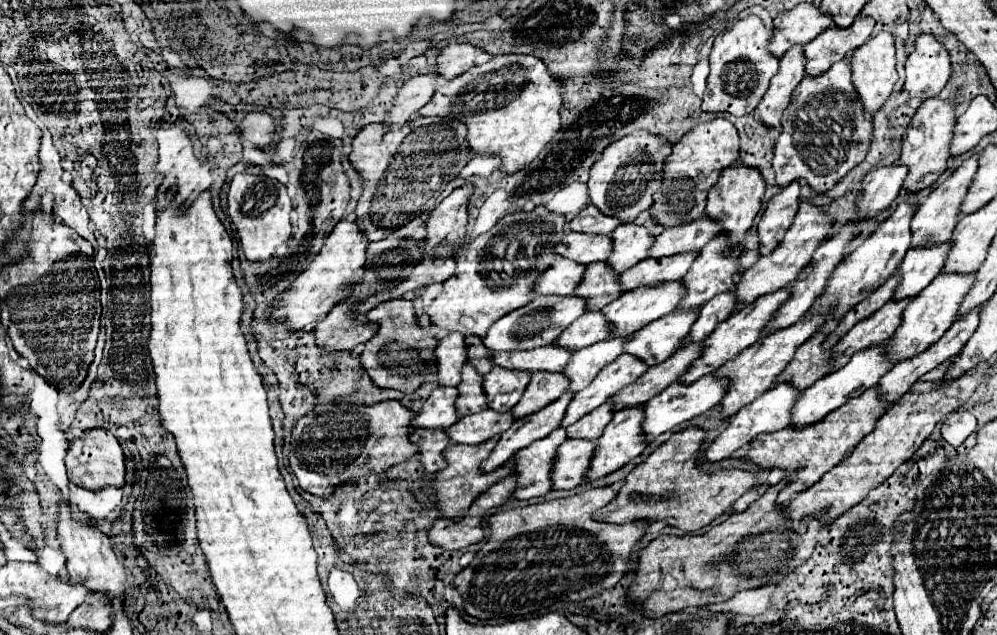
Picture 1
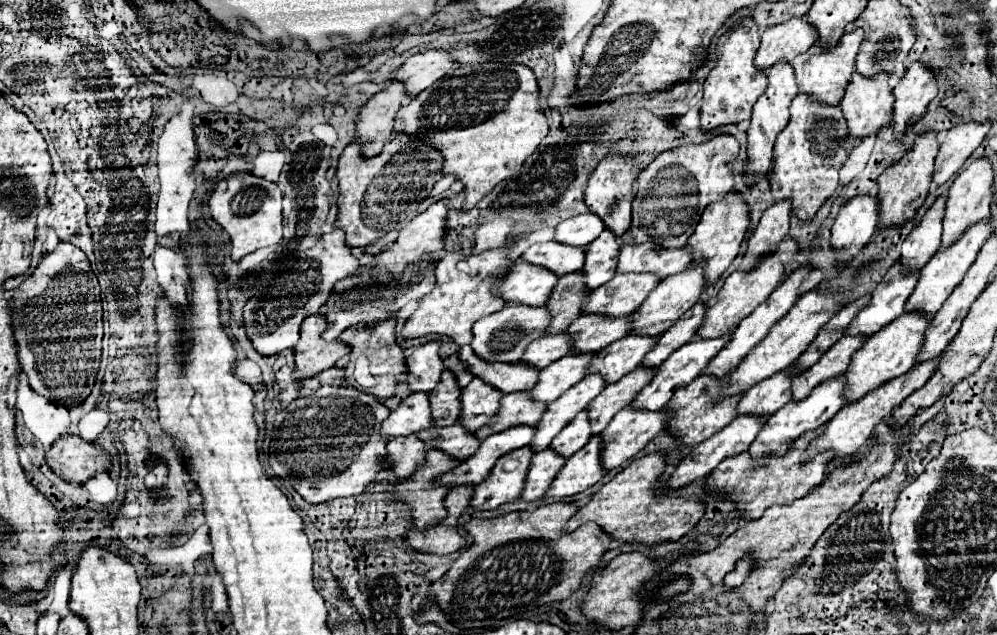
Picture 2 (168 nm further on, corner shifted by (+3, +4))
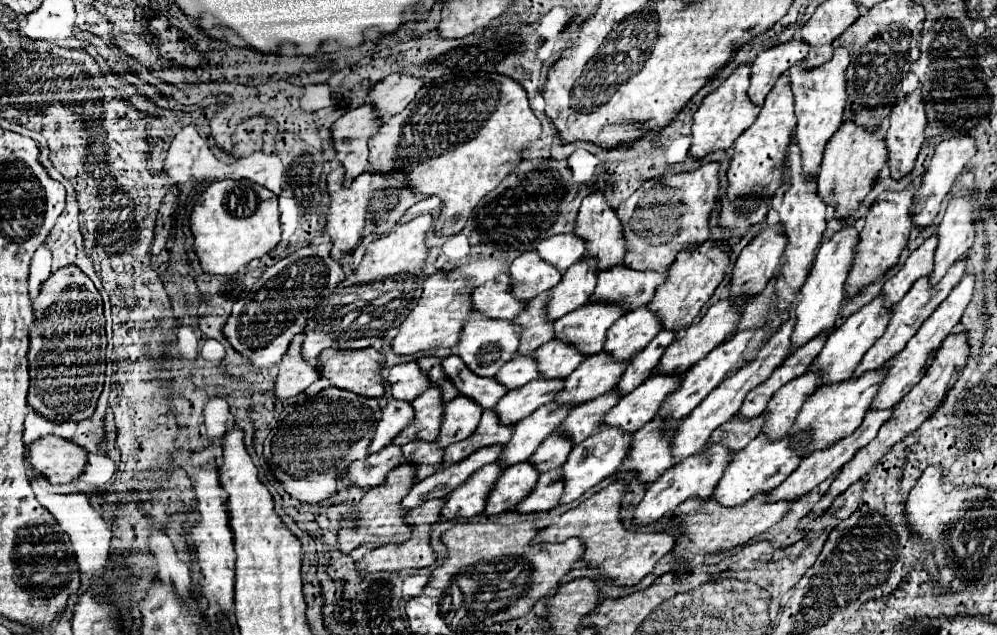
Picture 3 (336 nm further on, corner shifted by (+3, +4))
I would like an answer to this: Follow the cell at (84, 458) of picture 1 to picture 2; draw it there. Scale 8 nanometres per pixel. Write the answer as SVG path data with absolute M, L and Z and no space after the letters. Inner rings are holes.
M75 435L59 437L45 453L45 461L55 475L69 483L85 483L95 473L111 469L111 457L99 445Z

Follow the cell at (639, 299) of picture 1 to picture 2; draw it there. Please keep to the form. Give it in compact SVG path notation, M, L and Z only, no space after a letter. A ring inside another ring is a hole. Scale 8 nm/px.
M583 315L573 321L567 331L575 337L575 349L571 353L595 353L611 345L619 337L629 333L629 317L599 317Z

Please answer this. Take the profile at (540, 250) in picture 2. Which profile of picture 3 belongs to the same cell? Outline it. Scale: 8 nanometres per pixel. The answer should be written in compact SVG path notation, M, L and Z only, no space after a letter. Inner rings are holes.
M537 251L521 253L511 265L511 283L519 299L533 299L541 291L553 289L561 281L559 269L543 261Z

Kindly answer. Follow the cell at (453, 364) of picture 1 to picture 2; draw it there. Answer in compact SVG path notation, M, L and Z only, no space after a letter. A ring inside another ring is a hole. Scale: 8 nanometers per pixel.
M429 341L417 349L405 351L405 363L407 363L407 385L411 393L425 391L429 393L439 383L439 377L443 373L443 361L439 357L441 341Z

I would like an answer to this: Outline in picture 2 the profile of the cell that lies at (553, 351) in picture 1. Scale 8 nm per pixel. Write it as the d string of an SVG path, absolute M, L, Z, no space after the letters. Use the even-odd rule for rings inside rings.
M469 345L459 347L457 357L473 373L473 377L487 381L487 385L499 389L505 395L533 389L537 375L539 375L539 371L535 367L529 367L525 363L507 363L507 365L487 363L483 359L475 357L475 353Z

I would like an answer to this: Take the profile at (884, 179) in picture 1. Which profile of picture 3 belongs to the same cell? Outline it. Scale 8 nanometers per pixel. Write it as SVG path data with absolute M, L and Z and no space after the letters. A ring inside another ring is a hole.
M845 225L843 229L833 233L833 237L829 241L825 241L821 245L821 249L815 257L813 269L811 269L805 285L801 287L803 299L795 311L797 327L795 327L793 339L791 339L793 347L801 347L803 343L807 343L807 339L819 335L821 331L833 329L837 313L841 309L841 301L845 297L845 281L847 281L847 275L849 275L851 265L855 261L857 243L859 243L859 231L855 229L855 225Z

